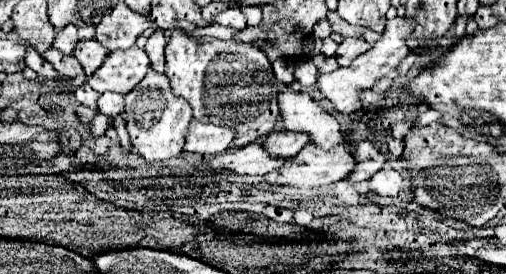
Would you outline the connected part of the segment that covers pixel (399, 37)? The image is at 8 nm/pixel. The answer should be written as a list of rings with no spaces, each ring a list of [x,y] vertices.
[[[394,18],[394,20],[388,20],[386,24],[386,32],[382,32],[382,38],[374,44],[372,50],[364,52],[362,56],[358,56],[352,66],[348,68],[338,68],[330,74],[320,74],[318,76],[318,90],[320,94],[332,102],[334,110],[340,112],[340,114],[354,114],[358,110],[362,110],[362,100],[360,100],[360,92],[362,90],[372,90],[374,84],[390,74],[390,70],[394,70],[406,56],[408,56],[408,46],[406,46],[406,36],[414,30],[414,20],[408,20],[408,18]]]

